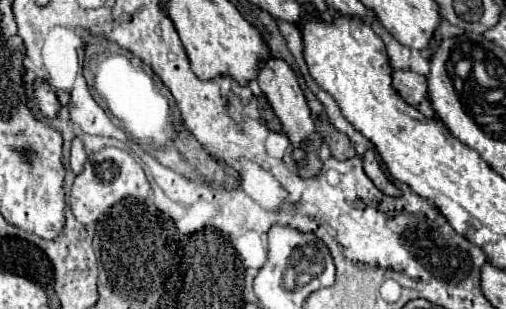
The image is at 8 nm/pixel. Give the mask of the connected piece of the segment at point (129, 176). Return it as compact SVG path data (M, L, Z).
M105 146L105 148L101 148L97 152L91 152L87 156L83 172L77 174L77 178L73 182L69 202L71 202L71 210L73 210L75 218L81 224L91 224L105 210L109 210L113 204L117 204L125 196L133 196L137 200L149 202L147 192L149 192L149 182L145 178L145 172L143 172L141 164L129 152L125 152L121 148Z

